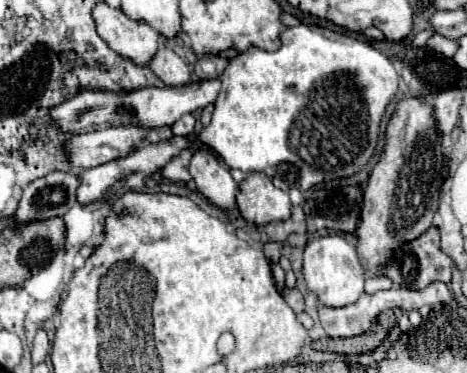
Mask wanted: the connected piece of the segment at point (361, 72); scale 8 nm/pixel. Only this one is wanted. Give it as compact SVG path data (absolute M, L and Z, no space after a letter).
M297 25L287 29L281 35L281 49L277 51L263 51L263 49L249 49L241 55L237 55L235 59L231 59L231 63L227 65L227 69L223 71L223 75L219 77L223 87L221 93L215 101L215 111L213 111L213 119L207 127L201 129L201 133L197 135L197 141L205 147L209 147L211 151L215 151L231 169L241 169L243 173L265 173L275 187L289 191L291 187L297 187L299 191L307 191L313 185L325 183L325 181L333 181L333 179L347 179L355 173L359 173L373 157L375 149L377 149L377 141L379 141L379 123L385 115L387 105L391 103L391 99L397 93L397 83L399 83L399 75L395 71L395 67L391 65L391 61L377 49L373 49L369 43L357 41L345 33L337 33L319 25Z

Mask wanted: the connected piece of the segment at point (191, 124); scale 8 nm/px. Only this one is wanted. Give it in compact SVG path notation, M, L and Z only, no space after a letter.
M185 115L173 125L173 135L191 135L193 129L195 129L195 117Z

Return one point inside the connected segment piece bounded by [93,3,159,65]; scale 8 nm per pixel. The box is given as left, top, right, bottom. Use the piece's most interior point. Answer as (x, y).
(136, 41)

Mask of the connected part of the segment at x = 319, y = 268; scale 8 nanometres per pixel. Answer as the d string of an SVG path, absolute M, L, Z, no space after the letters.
M341 235L317 237L317 239L307 243L305 259L303 259L303 275L305 275L307 289L325 307L351 305L363 293L365 275L363 275L363 267L359 263L359 259L357 259L357 251Z

